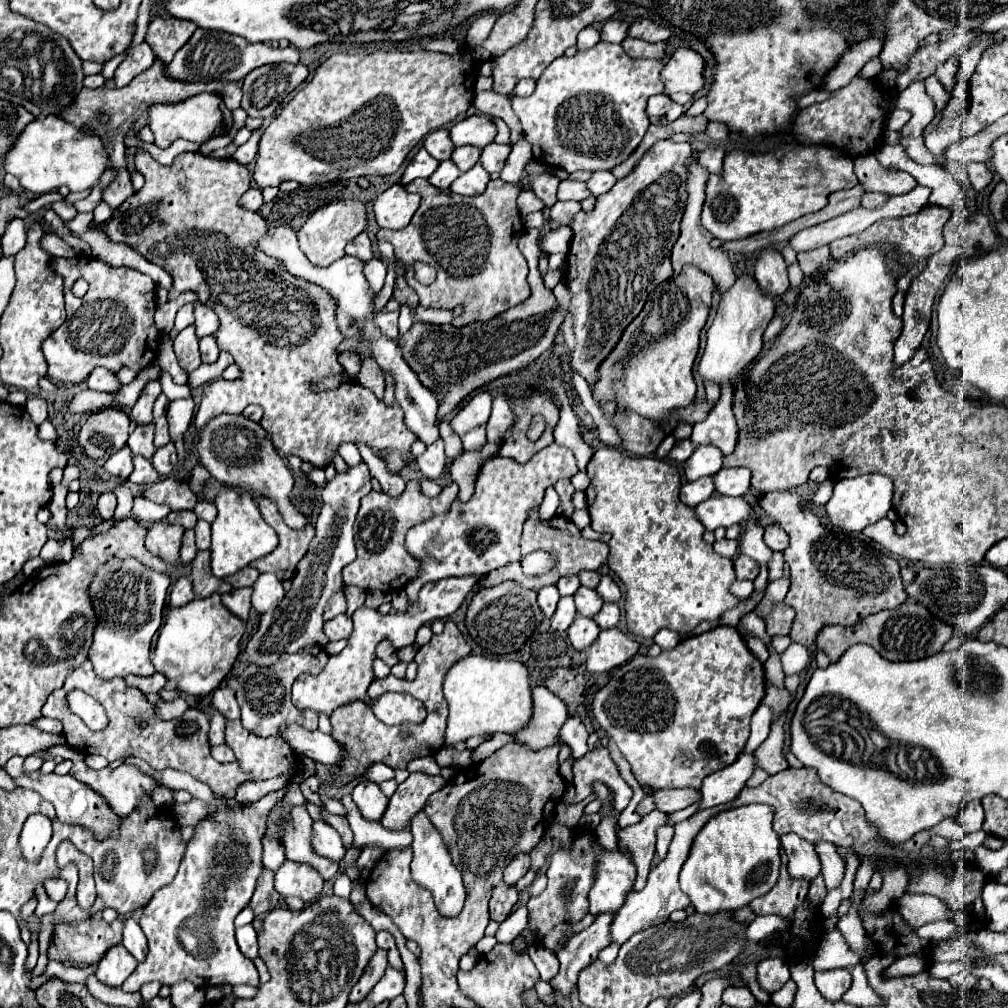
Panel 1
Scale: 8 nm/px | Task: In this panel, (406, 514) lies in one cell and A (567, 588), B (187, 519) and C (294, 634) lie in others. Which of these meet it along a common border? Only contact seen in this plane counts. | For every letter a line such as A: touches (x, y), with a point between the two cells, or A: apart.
A: apart
B: apart
C: touches (354, 540)

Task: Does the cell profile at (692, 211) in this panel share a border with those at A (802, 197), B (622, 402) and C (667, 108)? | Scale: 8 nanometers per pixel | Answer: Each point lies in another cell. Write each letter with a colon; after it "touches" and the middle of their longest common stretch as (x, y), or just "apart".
A: touches (702, 209)
B: touches (701, 271)
C: apart

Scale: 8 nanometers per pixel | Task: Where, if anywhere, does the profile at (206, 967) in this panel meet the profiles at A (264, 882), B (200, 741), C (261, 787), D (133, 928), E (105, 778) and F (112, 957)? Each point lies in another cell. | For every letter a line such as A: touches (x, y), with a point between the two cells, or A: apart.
A: touches (254, 886)
B: touches (179, 771)
C: touches (260, 798)
D: touches (147, 941)
E: touches (142, 771)
F: touches (129, 974)

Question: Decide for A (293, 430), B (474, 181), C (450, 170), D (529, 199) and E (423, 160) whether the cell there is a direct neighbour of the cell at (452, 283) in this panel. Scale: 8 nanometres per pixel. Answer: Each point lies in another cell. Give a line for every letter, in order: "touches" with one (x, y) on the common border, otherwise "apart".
A: apart
B: touches (470, 195)
C: touches (435, 185)
D: touches (517, 205)
E: touches (416, 179)

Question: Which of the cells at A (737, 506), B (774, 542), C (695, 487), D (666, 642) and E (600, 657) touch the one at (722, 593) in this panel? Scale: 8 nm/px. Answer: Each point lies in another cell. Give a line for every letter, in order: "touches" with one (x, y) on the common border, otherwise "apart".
A: touches (699, 519)
B: apart
C: touches (681, 499)
D: touches (668, 628)
E: touches (632, 635)

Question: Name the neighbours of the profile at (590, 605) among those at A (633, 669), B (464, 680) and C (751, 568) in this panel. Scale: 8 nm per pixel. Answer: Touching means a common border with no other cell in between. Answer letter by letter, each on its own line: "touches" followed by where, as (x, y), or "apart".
A: apart
B: apart
C: apart

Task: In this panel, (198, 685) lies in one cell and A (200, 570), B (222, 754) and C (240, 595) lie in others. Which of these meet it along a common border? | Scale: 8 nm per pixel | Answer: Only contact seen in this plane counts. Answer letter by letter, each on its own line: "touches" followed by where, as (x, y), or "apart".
A: touches (200, 597)
B: apart
C: touches (230, 611)

